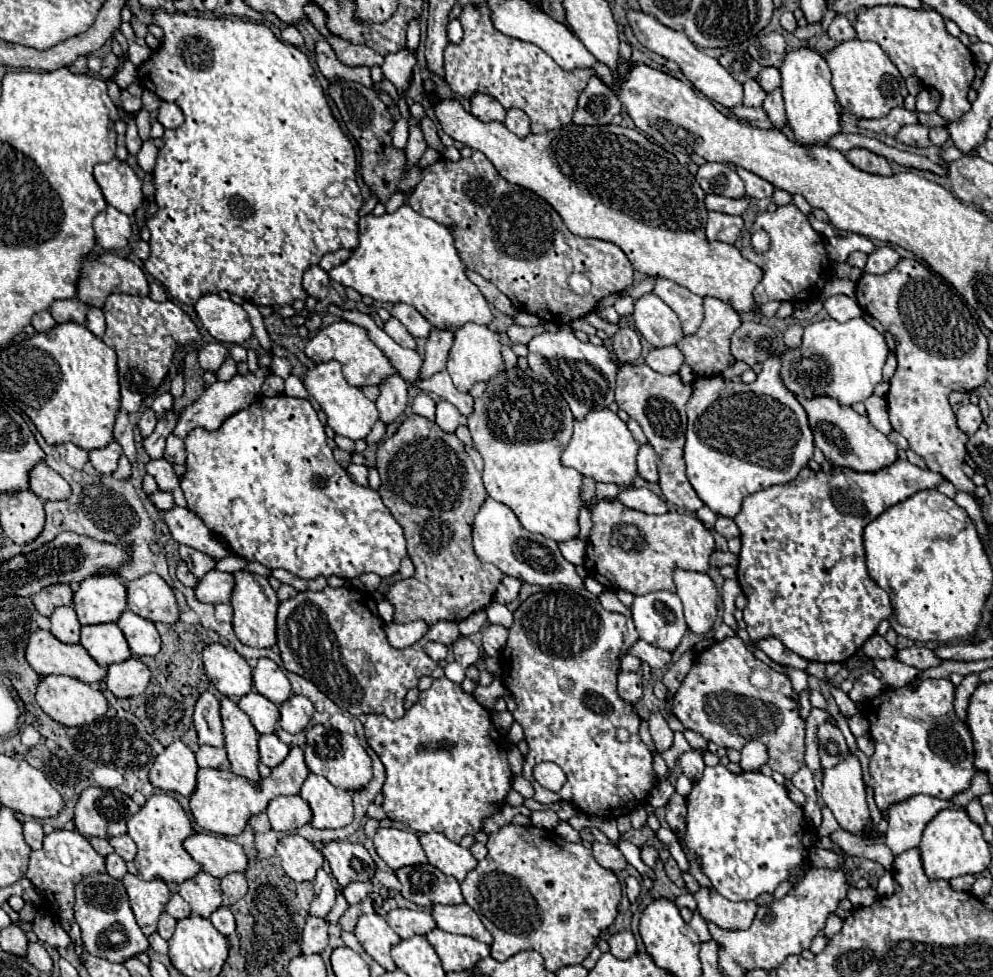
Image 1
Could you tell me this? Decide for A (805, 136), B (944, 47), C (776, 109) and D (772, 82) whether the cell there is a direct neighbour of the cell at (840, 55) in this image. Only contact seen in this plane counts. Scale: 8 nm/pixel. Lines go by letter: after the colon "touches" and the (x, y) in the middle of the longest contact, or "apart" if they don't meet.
A: touches (831, 82)
B: touches (885, 54)
C: apart
D: apart

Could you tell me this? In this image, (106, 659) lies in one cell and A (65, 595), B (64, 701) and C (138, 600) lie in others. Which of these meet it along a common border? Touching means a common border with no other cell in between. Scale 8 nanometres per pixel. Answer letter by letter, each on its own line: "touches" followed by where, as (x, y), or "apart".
A: apart
B: apart
C: apart

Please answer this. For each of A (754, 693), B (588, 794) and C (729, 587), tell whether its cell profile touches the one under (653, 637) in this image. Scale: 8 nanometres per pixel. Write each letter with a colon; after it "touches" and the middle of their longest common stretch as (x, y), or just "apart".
A: apart
B: touches (635, 627)
C: apart

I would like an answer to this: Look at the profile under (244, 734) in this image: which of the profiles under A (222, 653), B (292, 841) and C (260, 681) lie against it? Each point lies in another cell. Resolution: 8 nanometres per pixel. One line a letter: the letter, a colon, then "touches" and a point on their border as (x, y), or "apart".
A: touches (230, 698)
B: apart
C: apart

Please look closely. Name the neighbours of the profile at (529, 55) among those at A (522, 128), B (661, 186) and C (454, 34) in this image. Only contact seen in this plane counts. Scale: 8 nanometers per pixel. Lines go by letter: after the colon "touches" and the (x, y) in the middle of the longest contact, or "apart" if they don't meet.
A: touches (525, 114)
B: touches (551, 129)
C: touches (462, 34)

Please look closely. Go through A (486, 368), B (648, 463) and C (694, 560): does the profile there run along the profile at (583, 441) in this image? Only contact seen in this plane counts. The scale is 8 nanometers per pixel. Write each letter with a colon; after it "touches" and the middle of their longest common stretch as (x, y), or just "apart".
A: apart
B: touches (636, 458)
C: touches (592, 477)

